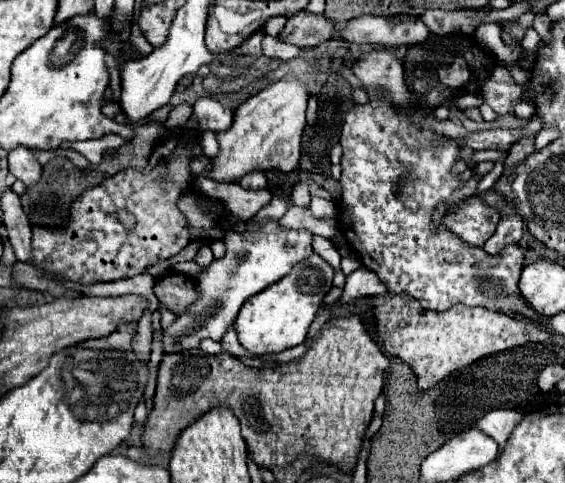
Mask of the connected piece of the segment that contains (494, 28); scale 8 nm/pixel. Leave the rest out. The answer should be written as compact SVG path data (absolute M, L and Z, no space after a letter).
M497 23L481 24L475 30L477 40L487 46L497 58L501 60L517 60L519 58L519 50L511 50L501 42L502 27Z

